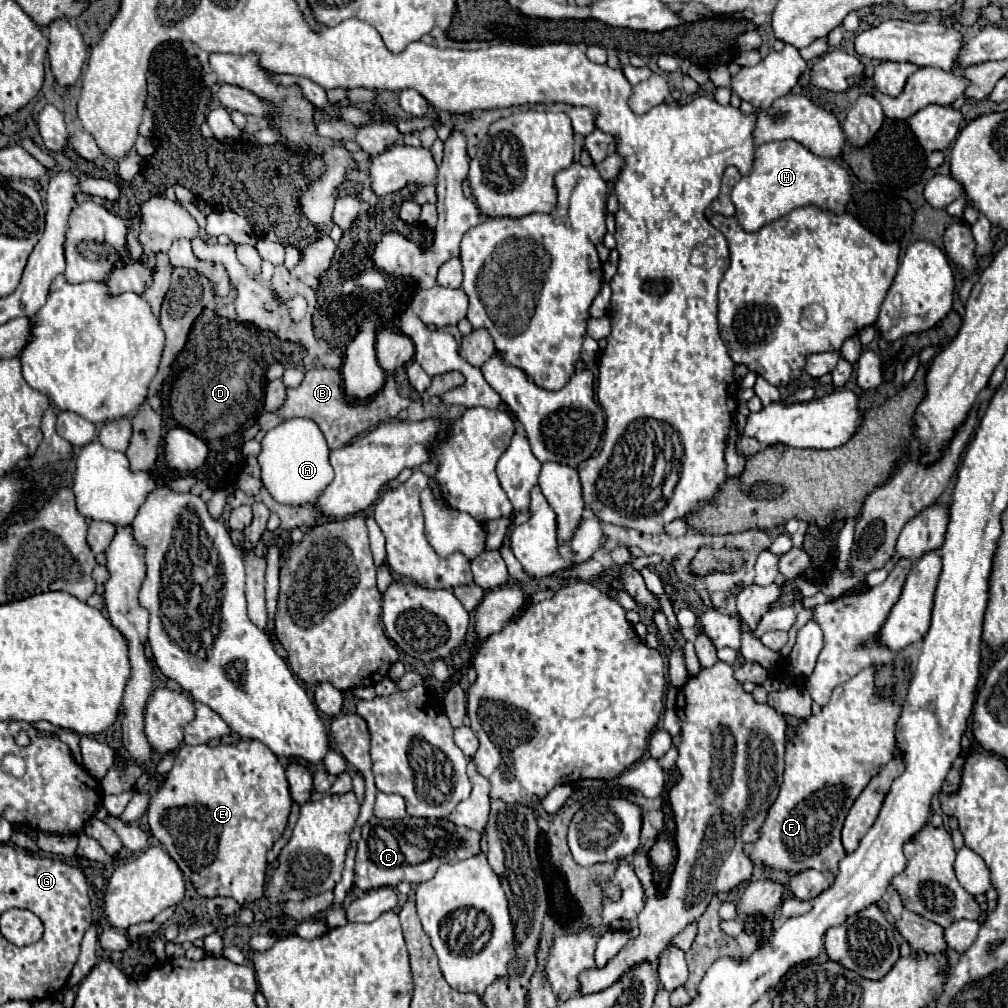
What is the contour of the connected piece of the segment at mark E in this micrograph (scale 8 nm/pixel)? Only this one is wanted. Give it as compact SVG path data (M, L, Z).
M241 740L237 746L181 746L173 762L171 772L163 786L151 796L147 806L147 818L151 834L167 848L169 856L179 864L181 872L193 882L195 890L203 898L229 896L241 904L238 917L241 924L254 922L249 904L263 898L267 852L281 838L287 816L291 812L293 798L285 778L285 768L279 758L257 740Z

